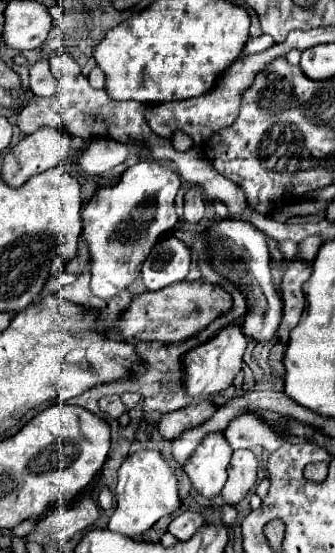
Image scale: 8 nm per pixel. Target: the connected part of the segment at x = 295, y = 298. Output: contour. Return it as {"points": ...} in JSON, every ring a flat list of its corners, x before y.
{"points":[[293,259,285,267,283,283,281,283,281,295,283,295,283,321,277,331,277,337,285,343,289,339,291,329,299,323,299,317,305,307,305,295,303,295,303,283,309,279,311,269,305,261]]}

